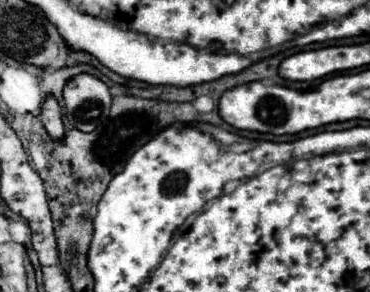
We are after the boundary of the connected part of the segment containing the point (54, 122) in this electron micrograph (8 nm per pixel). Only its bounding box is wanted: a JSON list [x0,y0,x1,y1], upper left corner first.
[42,96,64,138]

